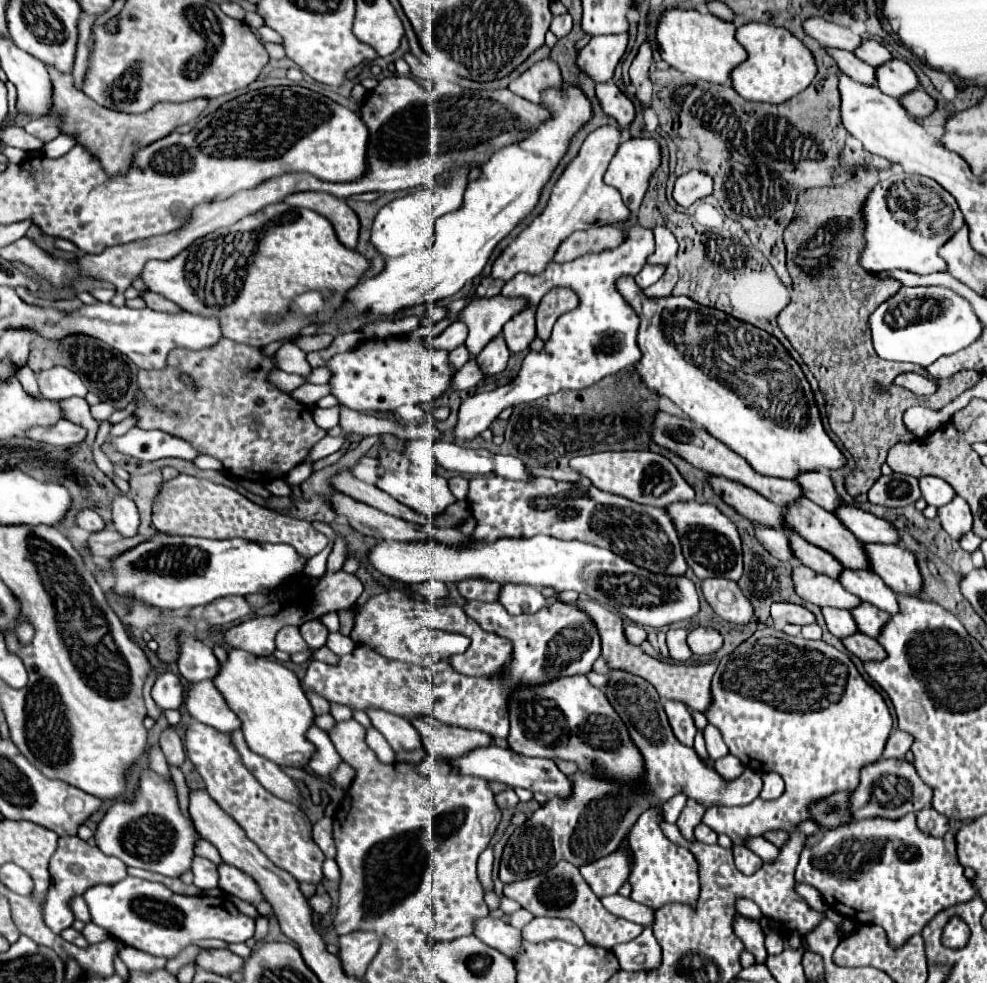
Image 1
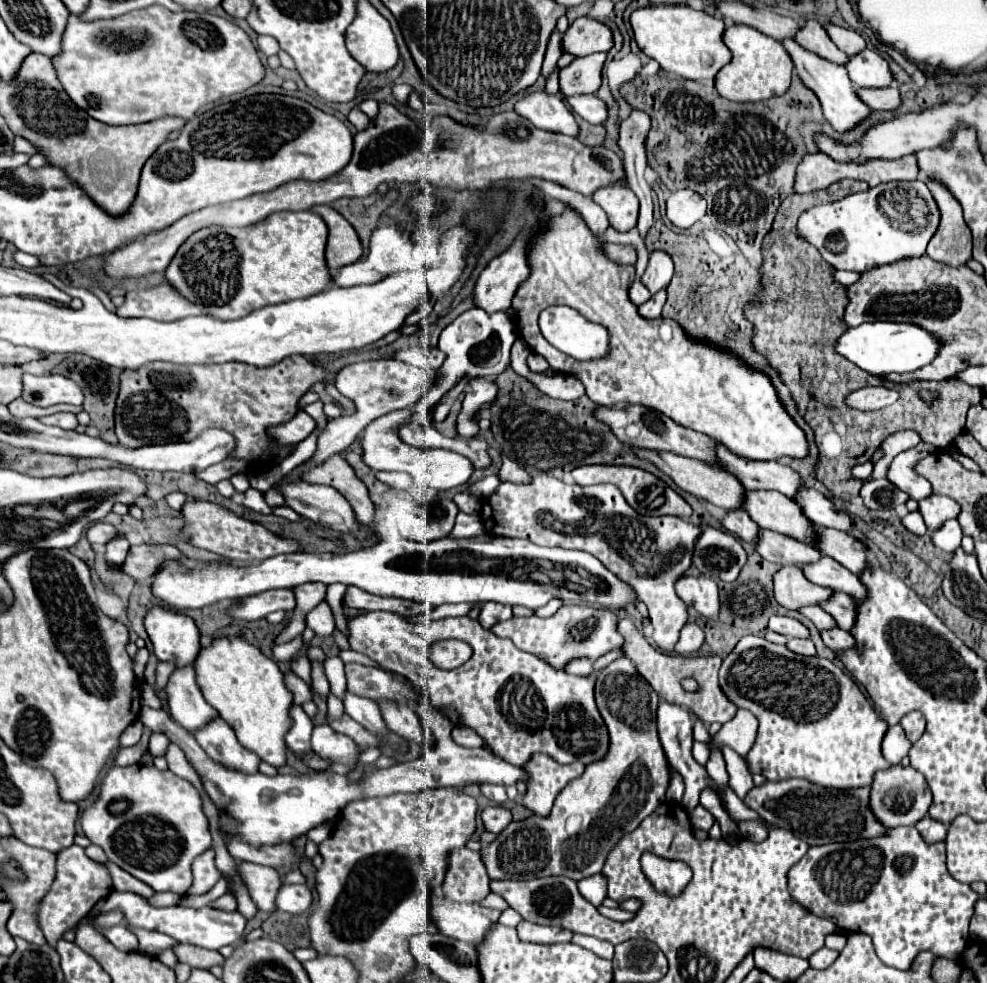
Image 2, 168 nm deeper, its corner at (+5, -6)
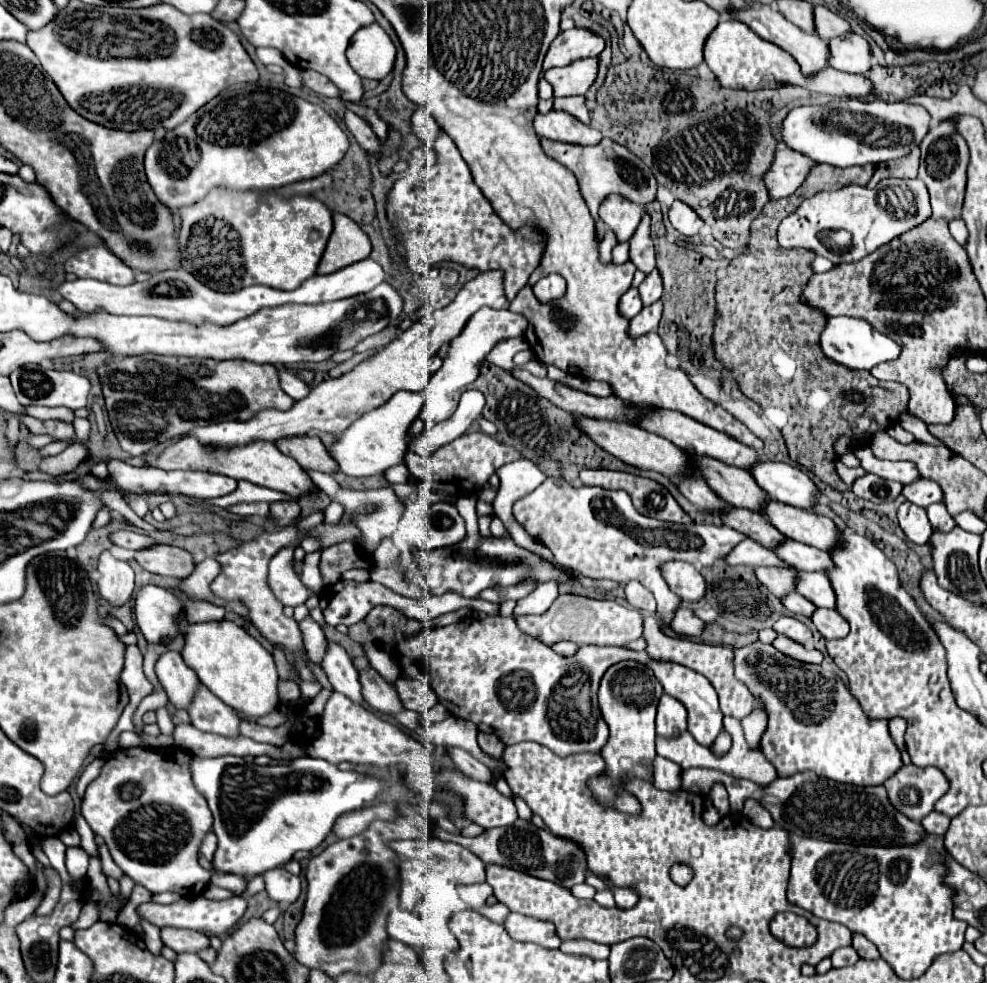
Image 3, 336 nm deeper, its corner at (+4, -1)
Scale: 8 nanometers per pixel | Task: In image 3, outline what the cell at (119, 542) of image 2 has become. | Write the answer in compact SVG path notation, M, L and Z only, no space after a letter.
M103 552L99 558L99 580L97 592L105 598L111 606L123 606L133 596L133 568L123 562L115 560L111 552Z

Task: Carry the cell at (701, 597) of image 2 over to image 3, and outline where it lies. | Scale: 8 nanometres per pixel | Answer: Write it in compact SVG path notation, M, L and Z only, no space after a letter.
M671 560L661 566L661 574L669 588L687 602L699 602L705 596L705 580L689 562Z

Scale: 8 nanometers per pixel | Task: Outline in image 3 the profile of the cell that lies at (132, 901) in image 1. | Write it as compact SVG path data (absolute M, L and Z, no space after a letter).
M195 896L195 898L181 898L173 904L155 904L155 902L147 902L141 904L137 908L139 916L147 918L151 924L163 928L163 926L175 926L175 928L191 928L191 930L209 930L215 936L221 936L225 932L229 932L239 918L243 916L247 908L247 902L243 898L227 898L227 900L207 900L203 896Z

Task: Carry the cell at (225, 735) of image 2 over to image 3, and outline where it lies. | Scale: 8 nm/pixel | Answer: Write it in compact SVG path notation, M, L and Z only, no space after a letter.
M199 684L189 708L191 722L201 732L211 732L219 736L239 736L239 718L233 708L223 704L211 690Z

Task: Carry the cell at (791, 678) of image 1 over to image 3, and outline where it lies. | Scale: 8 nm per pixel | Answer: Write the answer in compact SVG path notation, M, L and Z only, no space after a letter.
M757 640L757 642L749 644L749 646L743 646L743 648L737 648L737 650L735 650L735 676L741 678L741 682L751 690L753 696L759 694L759 698L763 698L763 702L765 702L765 706L767 706L769 726L767 726L767 732L765 732L765 736L763 736L763 740L761 740L761 750L763 750L763 754L767 756L767 760L769 760L771 764L775 764L779 776L791 776L791 774L797 774L797 772L803 772L803 770L813 770L813 772L817 772L817 774L823 776L823 778L831 778L831 780L835 780L835 782L843 782L843 784L855 784L855 786L879 786L879 784L883 784L887 778L891 778L891 776L903 766L901 756L899 756L899 750L897 750L895 742L893 742L891 736L889 736L887 720L869 720L869 718L863 714L859 702L855 702L855 698L851 698L847 686L845 686L835 674L827 674L827 676L821 674L821 666L815 666L815 664L803 664L803 662L791 660L791 658L783 656L781 652L777 652L771 644L761 644L761 642Z

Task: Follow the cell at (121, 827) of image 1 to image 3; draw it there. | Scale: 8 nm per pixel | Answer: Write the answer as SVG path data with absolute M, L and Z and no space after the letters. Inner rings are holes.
M121 748L111 754L103 764L99 776L87 786L85 800L81 804L81 814L95 834L105 838L105 844L115 860L115 864L137 884L145 886L149 892L177 892L185 898L195 898L203 894L211 880L211 872L203 870L197 862L197 850L203 836L211 830L211 810L207 810L205 796L195 788L191 780L191 760L193 756L183 748ZM137 782L137 784L129 784ZM135 786L139 794L131 794L129 788Z

